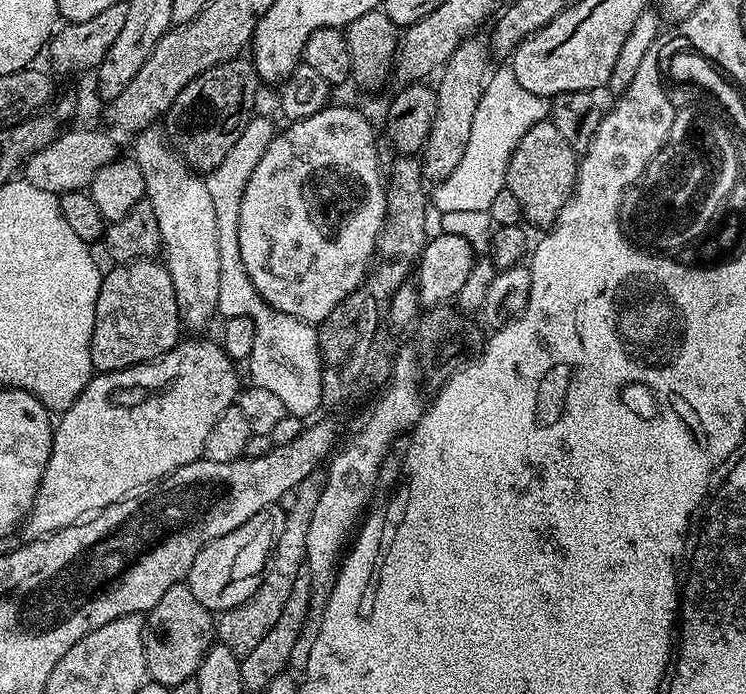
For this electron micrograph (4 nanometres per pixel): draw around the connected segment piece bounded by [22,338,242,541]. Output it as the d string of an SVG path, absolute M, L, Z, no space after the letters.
M181 339L159 360L135 364L117 372L93 375L82 394L67 410L59 413L52 434L52 453L42 474L40 491L22 525L23 539L42 540L63 528L69 528L125 496L131 496L172 475L177 468L201 459L210 426L218 414L237 403L242 381L236 373L237 361L228 356L220 342Z

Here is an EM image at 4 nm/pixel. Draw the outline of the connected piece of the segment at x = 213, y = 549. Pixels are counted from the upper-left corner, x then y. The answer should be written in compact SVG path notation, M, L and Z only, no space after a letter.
M283 507L263 508L258 510L258 514L254 514L254 518L250 518L250 522L242 522L242 526L238 526L238 530L230 530L230 534L222 534L222 538L211 540L200 551L198 558L194 558L186 577L188 588L194 590L194 598L198 598L198 602L202 602L202 606L206 606L213 614L225 612L249 600L254 594L254 590L258 590L260 578L264 574L264 568L268 565L268 558L276 544L276 535L282 530L283 521Z

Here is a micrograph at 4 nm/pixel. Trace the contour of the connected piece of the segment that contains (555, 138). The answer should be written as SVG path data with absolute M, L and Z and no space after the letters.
M551 119L530 126L530 130L522 134L522 142L518 142L506 170L506 187L518 198L527 223L532 223L539 230L548 230L555 225L560 211L567 206L576 188L577 167L577 149L562 138L558 126L554 126Z

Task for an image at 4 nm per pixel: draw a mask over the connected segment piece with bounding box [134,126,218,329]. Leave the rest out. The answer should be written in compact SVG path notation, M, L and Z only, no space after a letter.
M163 127L144 128L135 133L134 140L134 159L142 170L144 195L154 210L154 218L158 218L162 260L174 282L180 319L185 329L204 328L218 312L218 226L206 179L193 172L173 150Z

